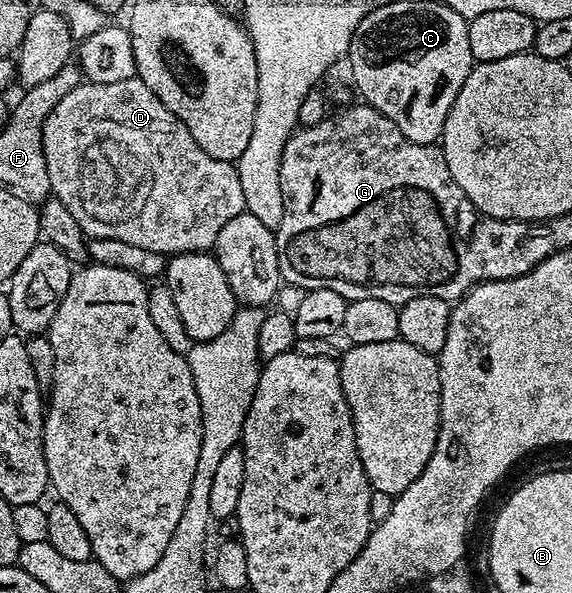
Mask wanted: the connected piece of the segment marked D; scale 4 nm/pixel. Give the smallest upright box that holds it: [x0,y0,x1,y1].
[43,76,246,255]

